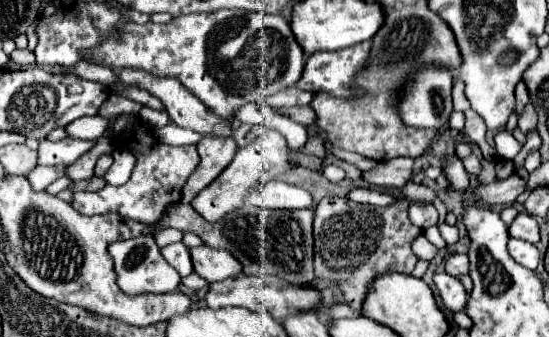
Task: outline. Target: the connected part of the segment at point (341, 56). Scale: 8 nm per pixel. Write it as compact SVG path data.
M367 40L345 50L309 56L297 88L307 92L329 92L339 98L357 96L359 92L351 90L351 80L353 74L365 66L369 48L371 42Z

